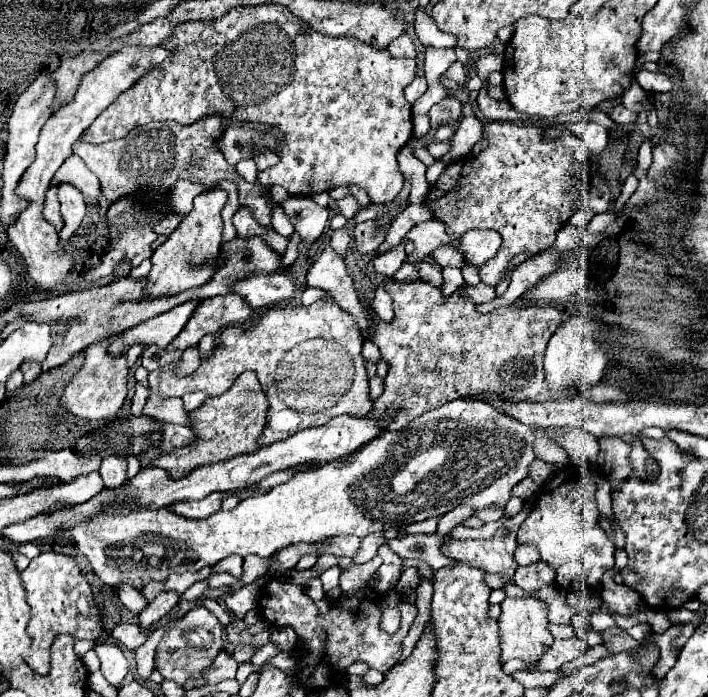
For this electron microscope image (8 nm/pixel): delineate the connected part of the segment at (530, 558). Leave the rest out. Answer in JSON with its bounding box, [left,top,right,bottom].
[514,544,540,566]

